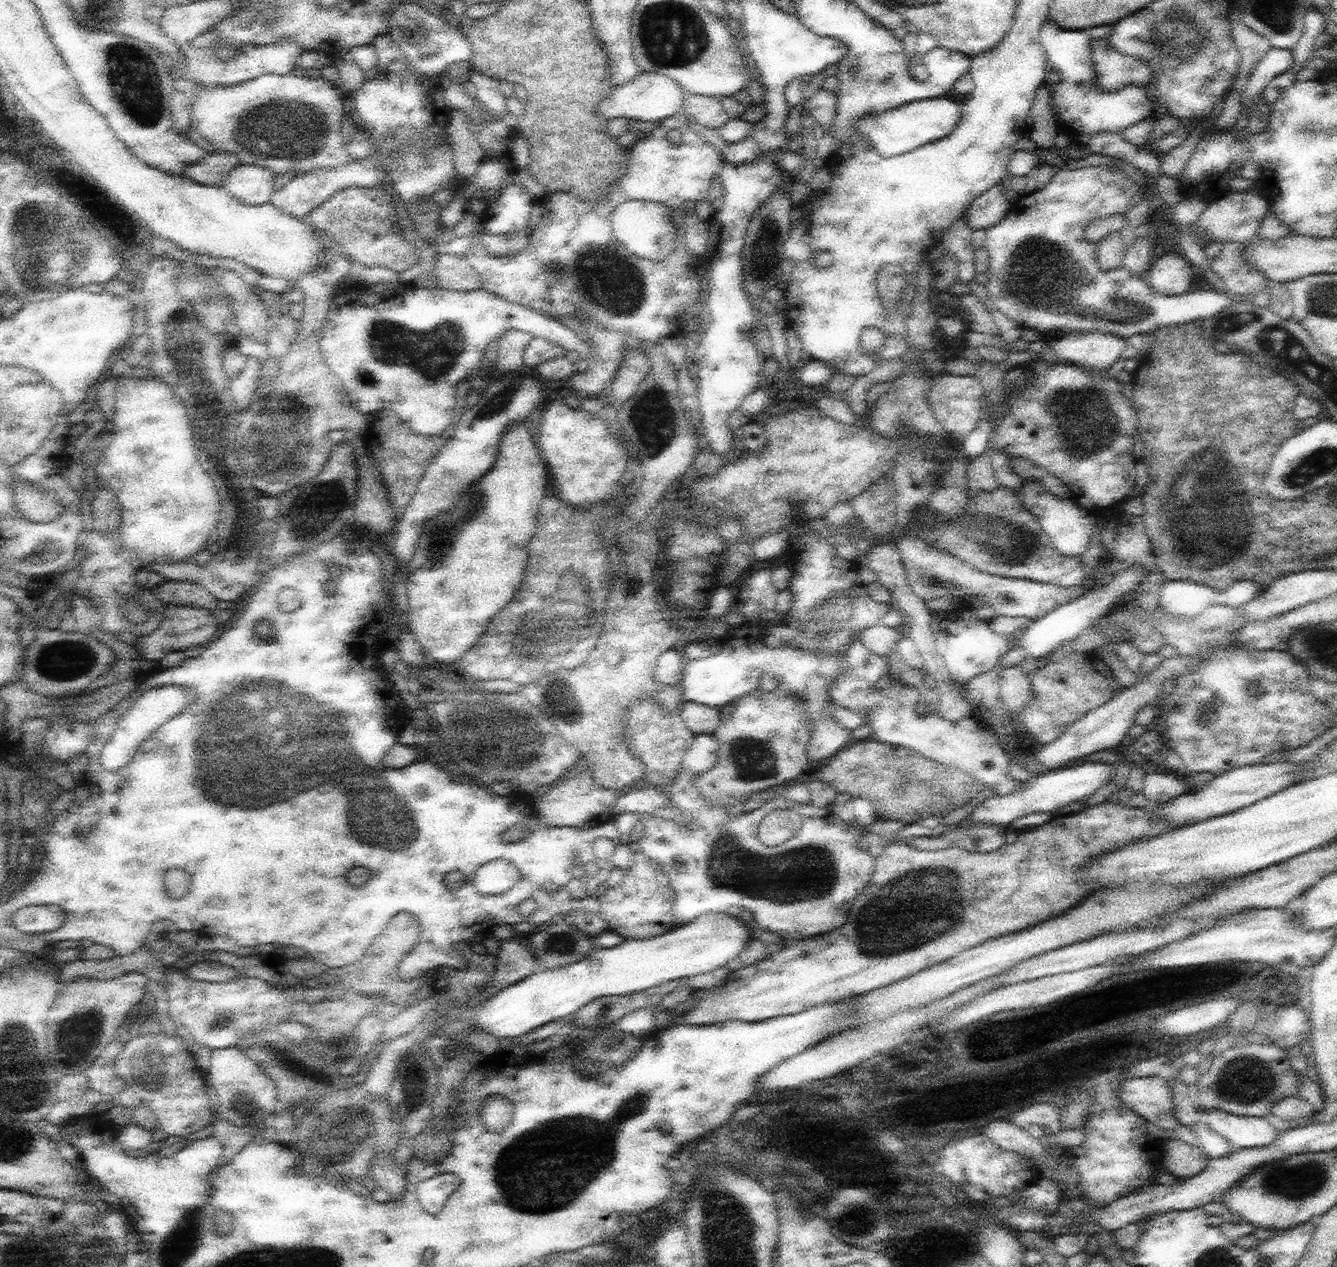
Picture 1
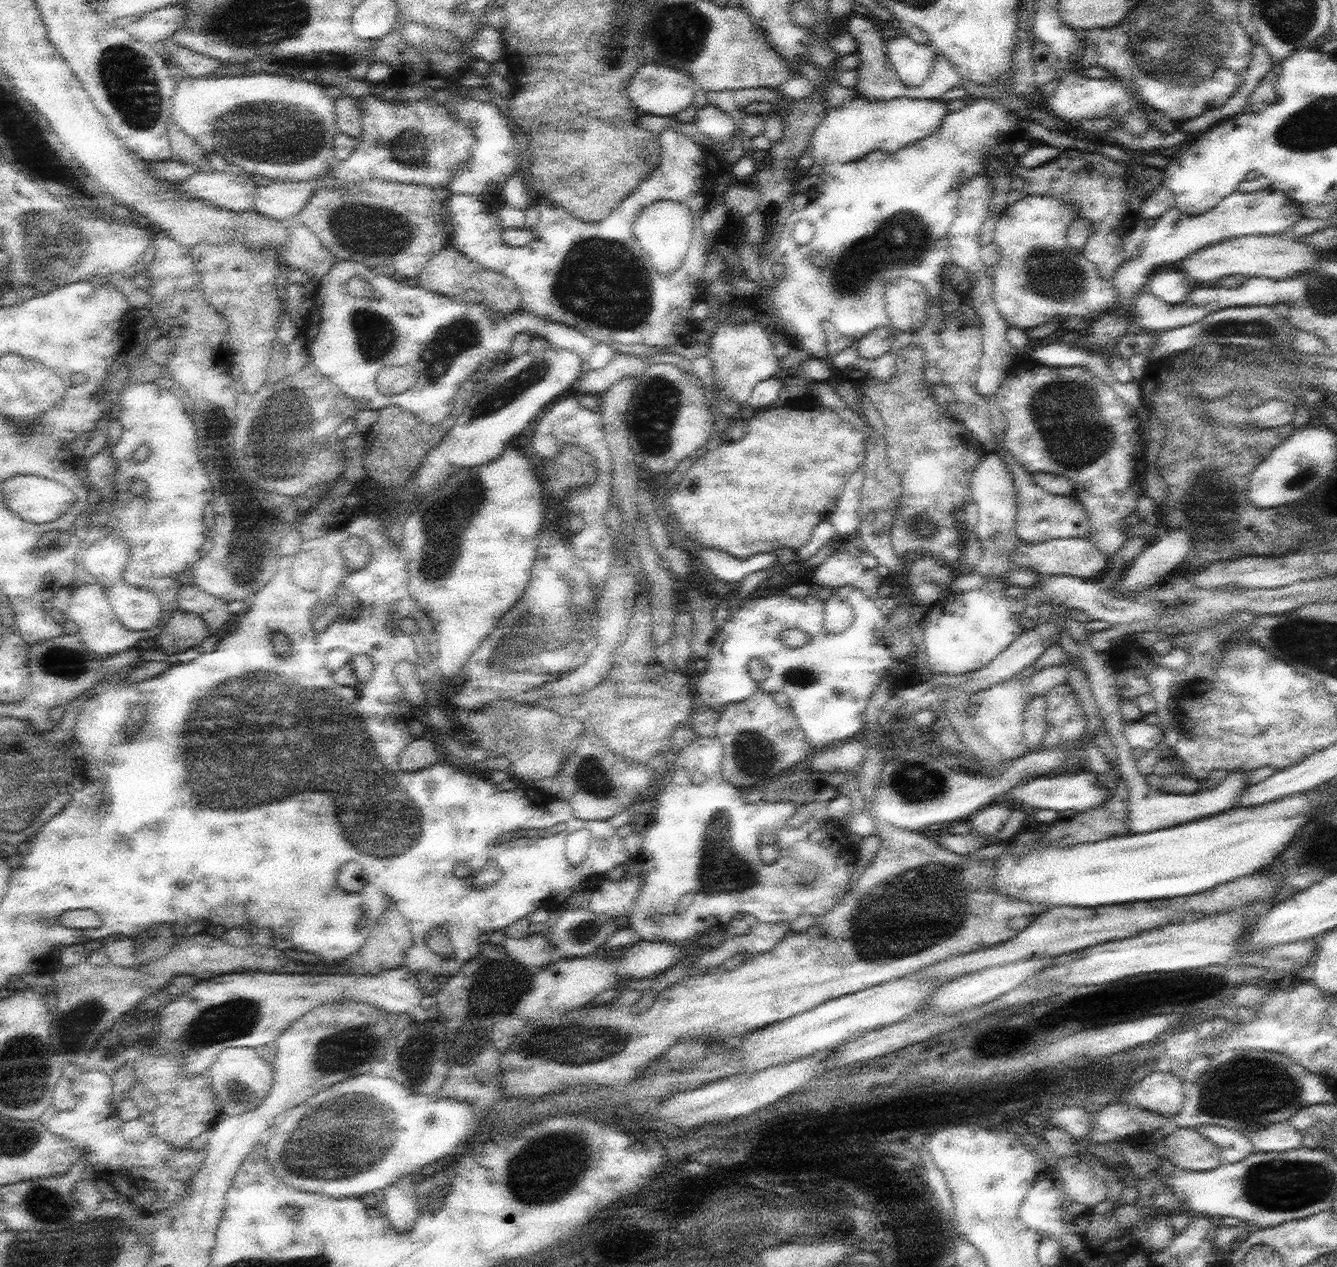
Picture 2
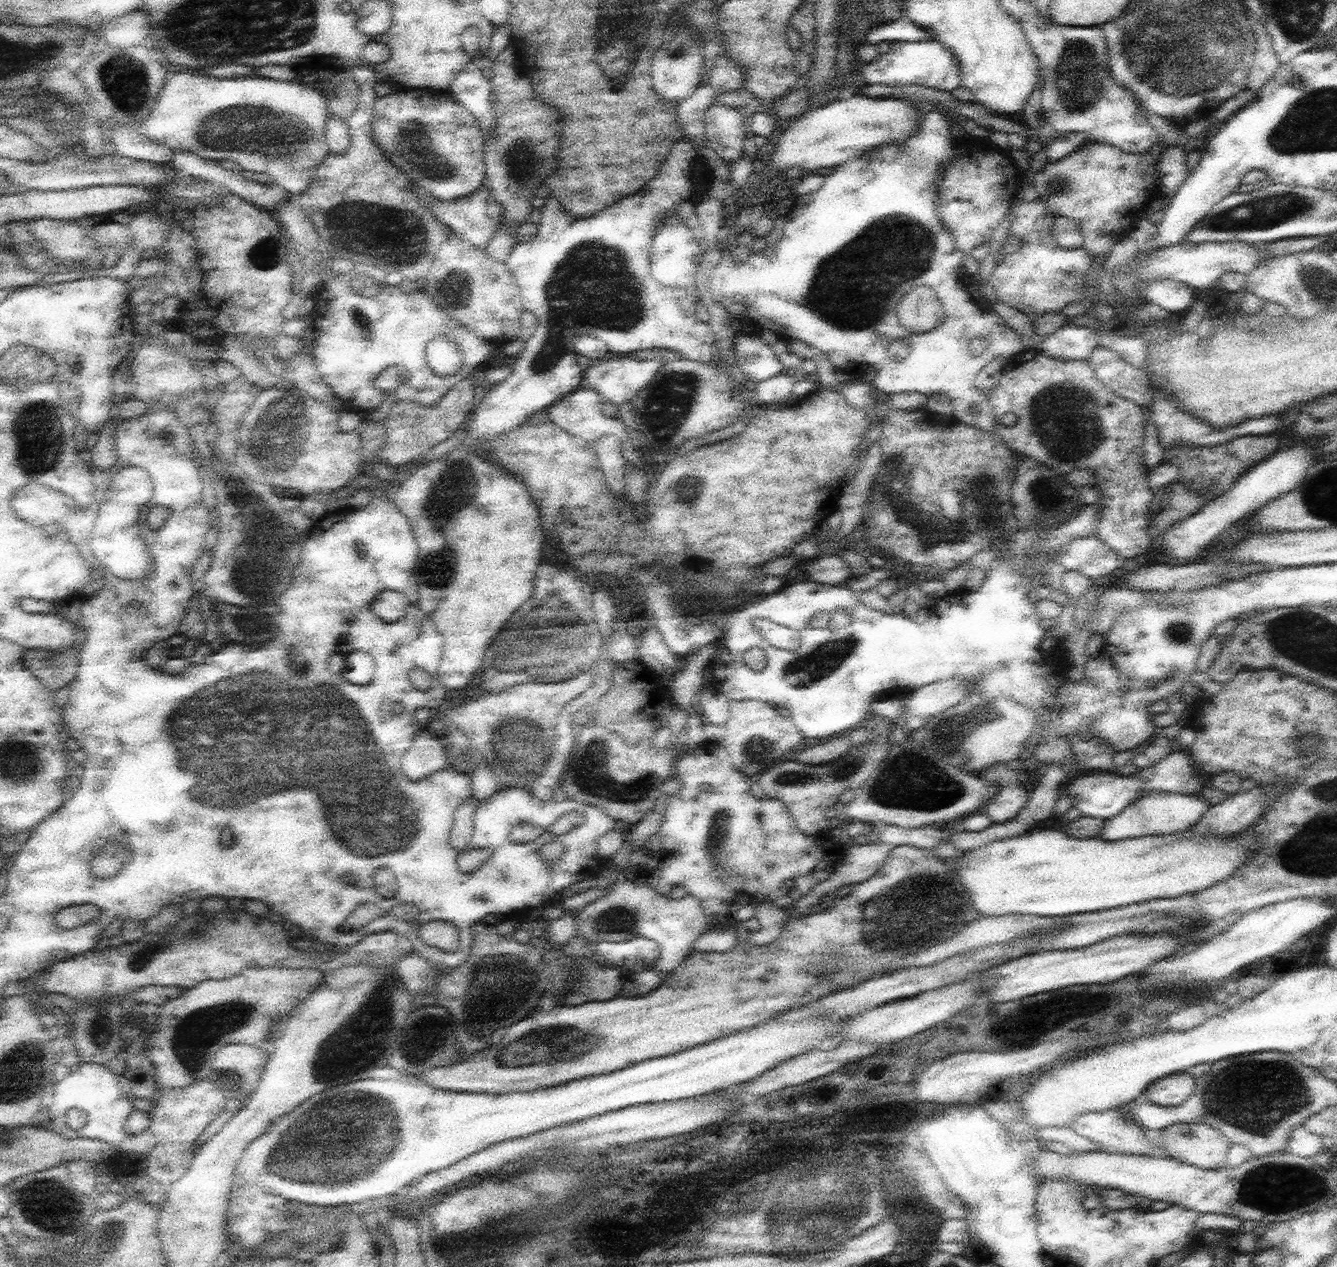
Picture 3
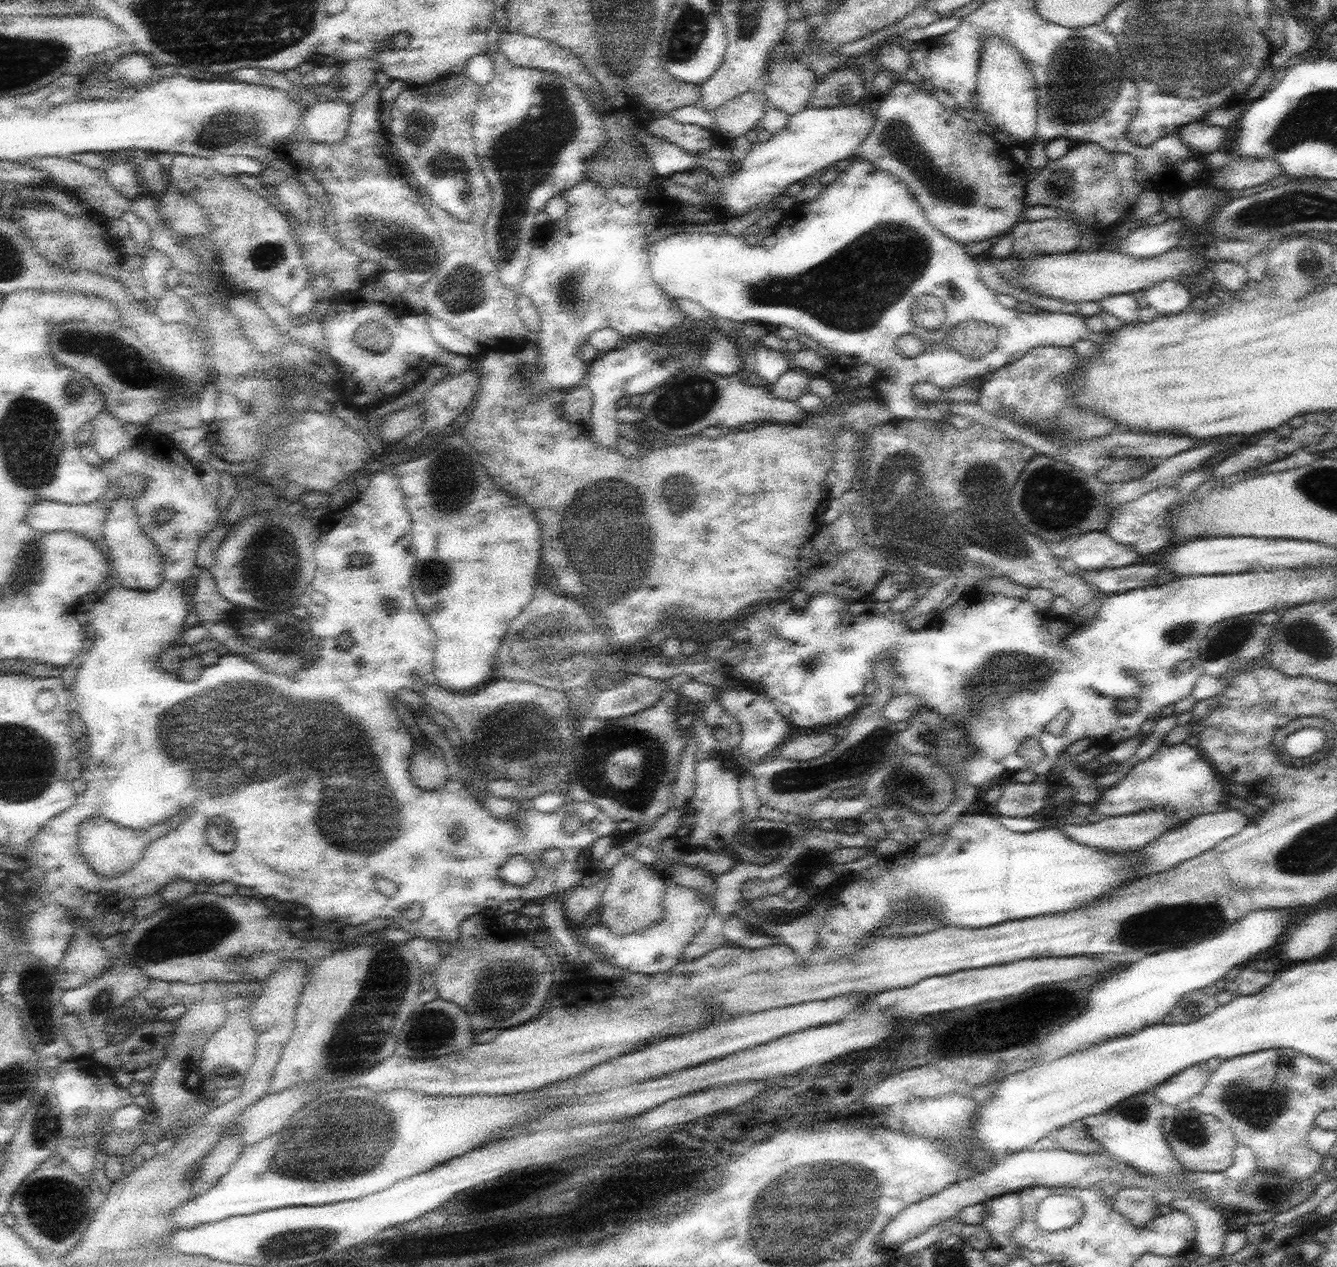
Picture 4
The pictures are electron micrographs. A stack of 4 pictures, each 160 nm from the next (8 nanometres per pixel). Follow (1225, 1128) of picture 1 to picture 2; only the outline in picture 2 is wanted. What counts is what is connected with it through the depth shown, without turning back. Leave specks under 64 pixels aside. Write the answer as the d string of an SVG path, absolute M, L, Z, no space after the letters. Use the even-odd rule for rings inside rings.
M1289 1120L1270 1123L1245 1135L1254 1144L1254 1153L1293 1150L1302 1146L1302 1134Z

